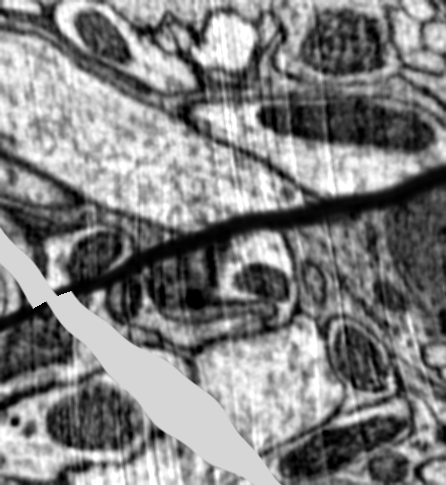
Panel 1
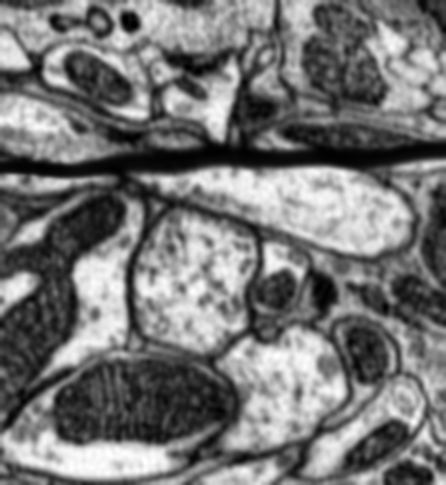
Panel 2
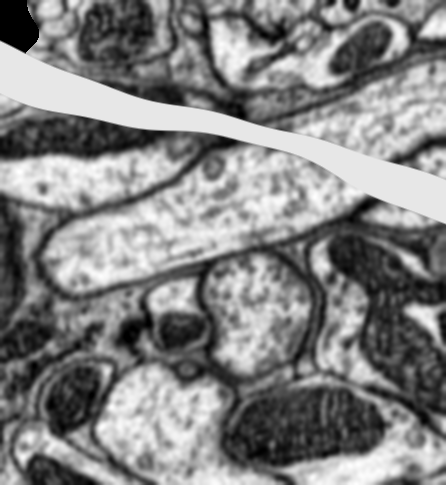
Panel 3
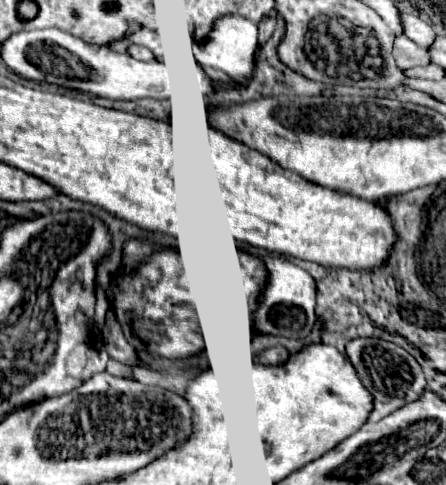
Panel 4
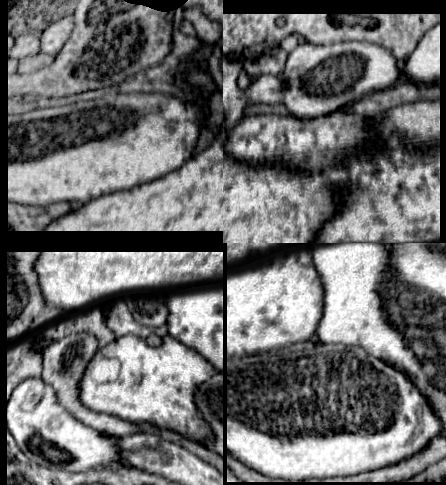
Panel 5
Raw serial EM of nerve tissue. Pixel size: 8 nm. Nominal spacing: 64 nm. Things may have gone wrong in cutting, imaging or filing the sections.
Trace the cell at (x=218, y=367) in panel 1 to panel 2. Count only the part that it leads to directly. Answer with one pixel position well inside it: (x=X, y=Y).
(x=282, y=397)

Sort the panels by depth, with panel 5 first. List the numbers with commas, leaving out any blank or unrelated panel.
5, 2, 3, 4, 1

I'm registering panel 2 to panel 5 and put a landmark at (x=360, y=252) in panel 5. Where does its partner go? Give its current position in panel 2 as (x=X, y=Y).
(x=86, y=262)

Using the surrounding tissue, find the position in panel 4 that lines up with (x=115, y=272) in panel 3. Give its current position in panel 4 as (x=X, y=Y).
(x=344, y=258)

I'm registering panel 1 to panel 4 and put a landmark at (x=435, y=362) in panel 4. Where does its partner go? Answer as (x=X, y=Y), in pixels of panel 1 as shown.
(x=408, y=354)

